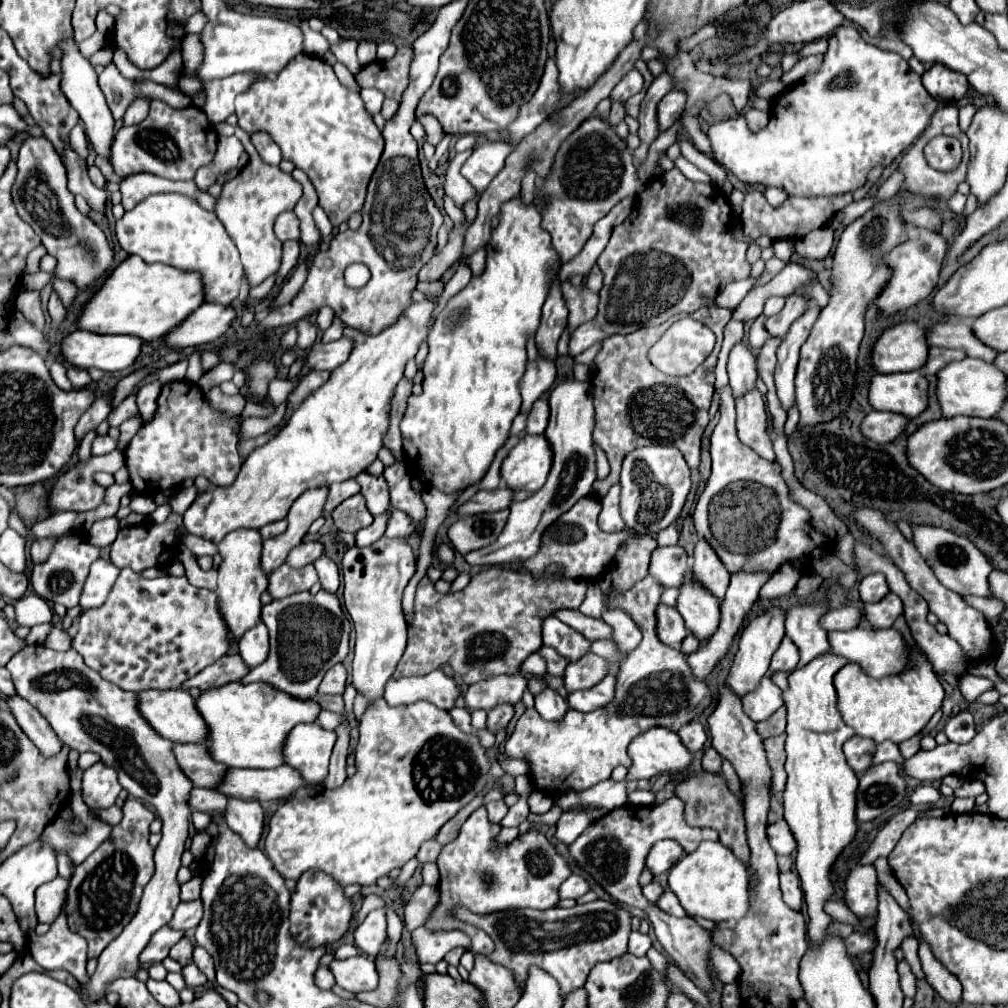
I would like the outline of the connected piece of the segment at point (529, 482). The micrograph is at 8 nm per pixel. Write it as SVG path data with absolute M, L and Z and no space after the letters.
M527 434L501 464L501 478L511 490L537 492L551 470L553 450L543 434Z

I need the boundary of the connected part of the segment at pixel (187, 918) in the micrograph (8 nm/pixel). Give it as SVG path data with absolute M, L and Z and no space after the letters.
M201 898L197 900L191 900L191 902L179 902L169 926L171 928L177 928L177 930L191 930L191 928L197 928L197 924L201 922L203 918L203 908L201 908Z

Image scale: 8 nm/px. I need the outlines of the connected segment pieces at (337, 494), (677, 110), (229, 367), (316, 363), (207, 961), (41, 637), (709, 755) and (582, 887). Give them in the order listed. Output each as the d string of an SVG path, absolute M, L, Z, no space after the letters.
M345 480L341 484L331 484L329 500L325 500L325 512L333 512L343 500L347 500L353 494L359 494L359 484L355 480Z
M669 92L663 96L661 104L657 106L659 134L665 132L669 126L673 126L679 120L683 108L685 108L685 94L683 92Z
M219 362L219 364L217 364L217 368L213 368L213 370L205 372L205 374L199 378L197 386L201 386L201 392L203 392L203 394L207 394L211 388L219 386L221 382L225 382L225 380L231 380L231 376L233 376L233 370L235 370L235 368L233 368L233 364Z
M341 336L339 340L329 344L315 342L307 356L307 366L311 370L333 370L349 358L351 348L353 348L353 340L349 340L347 336Z
M195 946L195 950L193 950L193 962L207 976L209 982L215 982L215 964L213 964L213 958L203 948Z
M45 623L32 627L30 633L25 638L26 645L43 644L52 627L52 623Z
M713 748L705 750L705 756L703 756L703 770L705 772L721 774L721 764L723 764L723 758Z
M577 874L569 876L569 878L561 884L561 888L559 888L559 896L561 896L561 898L573 898L573 900L577 900L579 896L583 896L583 894L587 894L587 892L589 892L589 884L587 884L581 876L577 876Z

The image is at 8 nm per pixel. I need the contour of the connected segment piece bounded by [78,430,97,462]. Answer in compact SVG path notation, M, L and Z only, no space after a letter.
M93 430L93 432L87 432L87 435L80 442L78 447L79 461L84 462L85 460L91 458L91 444L95 436L97 436L97 430Z

